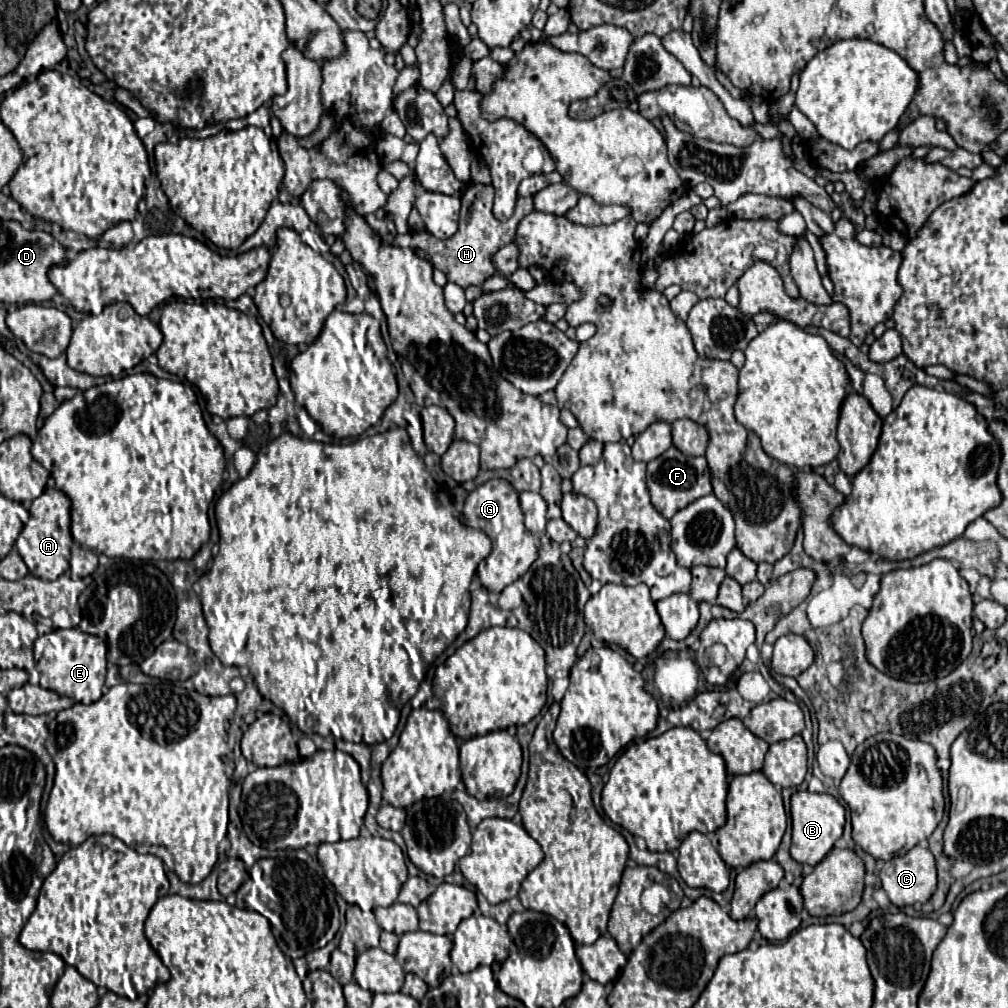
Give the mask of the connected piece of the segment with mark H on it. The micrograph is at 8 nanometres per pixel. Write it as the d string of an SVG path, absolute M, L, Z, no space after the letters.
M470 184L462 196L462 214L460 214L460 228L452 238L446 240L438 240L428 232L420 232L420 234L412 234L412 246L418 246L426 252L430 252L432 262L436 268L440 268L448 282L458 284L460 288L468 288L468 286L476 286L480 282L484 282L486 278L494 276L496 266L494 266L494 254L504 248L506 244L510 244L514 240L516 234L516 226L518 222L534 210L534 202L532 196L528 198L518 198L516 202L516 210L512 214L512 218L508 218L506 222L500 222L494 214L492 214L492 200L494 200L494 186L492 184Z

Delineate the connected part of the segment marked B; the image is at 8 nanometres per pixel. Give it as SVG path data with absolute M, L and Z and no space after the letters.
M808 790L792 794L792 848L790 854L798 864L816 866L832 850L834 842L842 836L846 824L844 806L830 794L812 794Z

